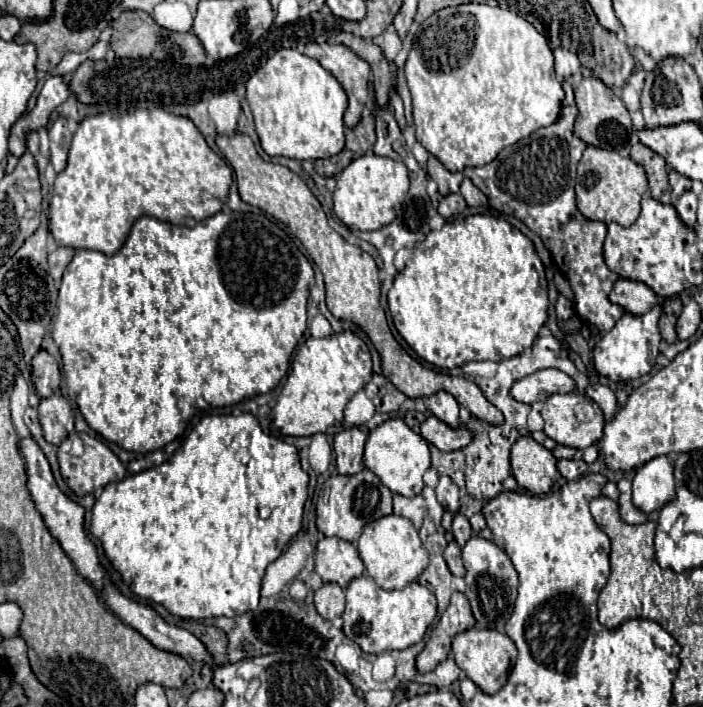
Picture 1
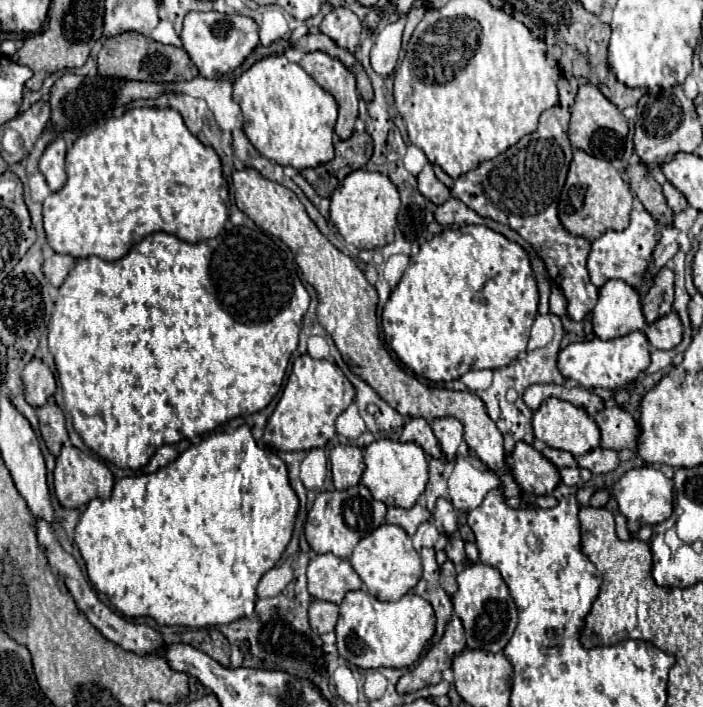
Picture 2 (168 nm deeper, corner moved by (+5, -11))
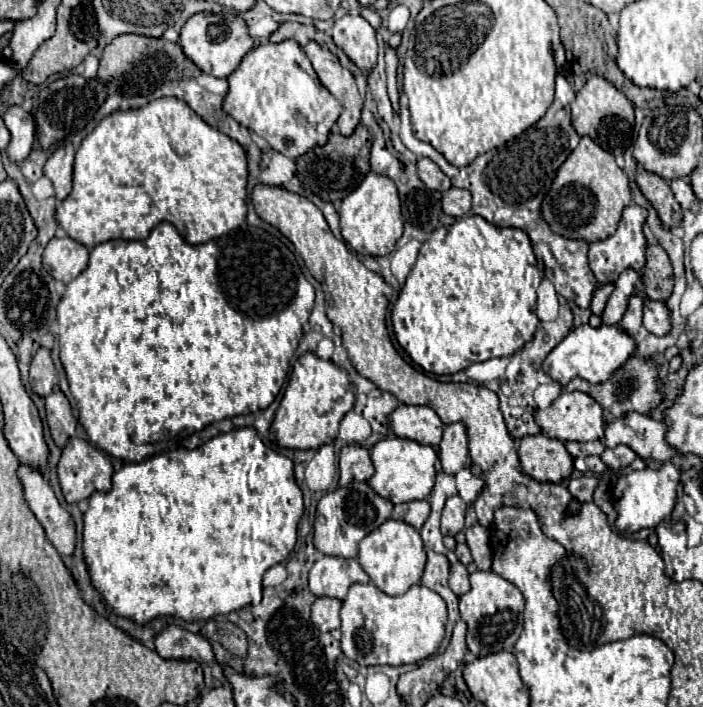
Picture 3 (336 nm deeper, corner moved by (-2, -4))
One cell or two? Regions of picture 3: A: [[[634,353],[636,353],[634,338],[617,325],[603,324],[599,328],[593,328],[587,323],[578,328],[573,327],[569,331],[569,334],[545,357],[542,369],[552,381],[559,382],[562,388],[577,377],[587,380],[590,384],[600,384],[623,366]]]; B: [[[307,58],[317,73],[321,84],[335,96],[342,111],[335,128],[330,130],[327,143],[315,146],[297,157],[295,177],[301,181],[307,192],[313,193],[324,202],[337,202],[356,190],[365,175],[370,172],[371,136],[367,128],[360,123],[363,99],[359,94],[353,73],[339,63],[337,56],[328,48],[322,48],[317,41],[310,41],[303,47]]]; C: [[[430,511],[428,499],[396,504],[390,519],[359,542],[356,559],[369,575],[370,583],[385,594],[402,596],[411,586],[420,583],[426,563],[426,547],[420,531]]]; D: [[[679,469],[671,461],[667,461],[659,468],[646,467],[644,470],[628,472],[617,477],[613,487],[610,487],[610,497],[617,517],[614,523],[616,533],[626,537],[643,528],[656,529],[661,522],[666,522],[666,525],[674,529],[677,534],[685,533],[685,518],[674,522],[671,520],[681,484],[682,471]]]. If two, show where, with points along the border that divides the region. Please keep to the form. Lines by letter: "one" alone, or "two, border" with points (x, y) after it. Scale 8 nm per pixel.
A: one
B: two, border (360, 123), (349, 135), (343, 135), (335, 128)
C: two, border (390, 519), (406, 521), (419, 531)
D: one

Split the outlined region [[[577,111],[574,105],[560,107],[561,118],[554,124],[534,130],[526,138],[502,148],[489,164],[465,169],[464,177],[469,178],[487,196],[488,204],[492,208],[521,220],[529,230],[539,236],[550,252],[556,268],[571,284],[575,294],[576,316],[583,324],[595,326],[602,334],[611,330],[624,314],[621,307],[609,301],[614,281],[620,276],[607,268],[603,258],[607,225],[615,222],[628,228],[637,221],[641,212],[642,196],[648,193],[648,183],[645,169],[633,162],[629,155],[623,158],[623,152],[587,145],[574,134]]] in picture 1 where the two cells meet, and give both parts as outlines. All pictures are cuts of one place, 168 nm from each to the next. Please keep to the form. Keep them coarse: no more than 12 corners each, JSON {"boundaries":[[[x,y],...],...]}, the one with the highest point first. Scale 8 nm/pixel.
{"boundaries":[[[561,118],[464,177],[539,236],[602,334],[624,310],[607,225],[576,205],[587,147]],[[585,147],[574,186],[585,219],[625,228],[648,193],[645,169]]]}

